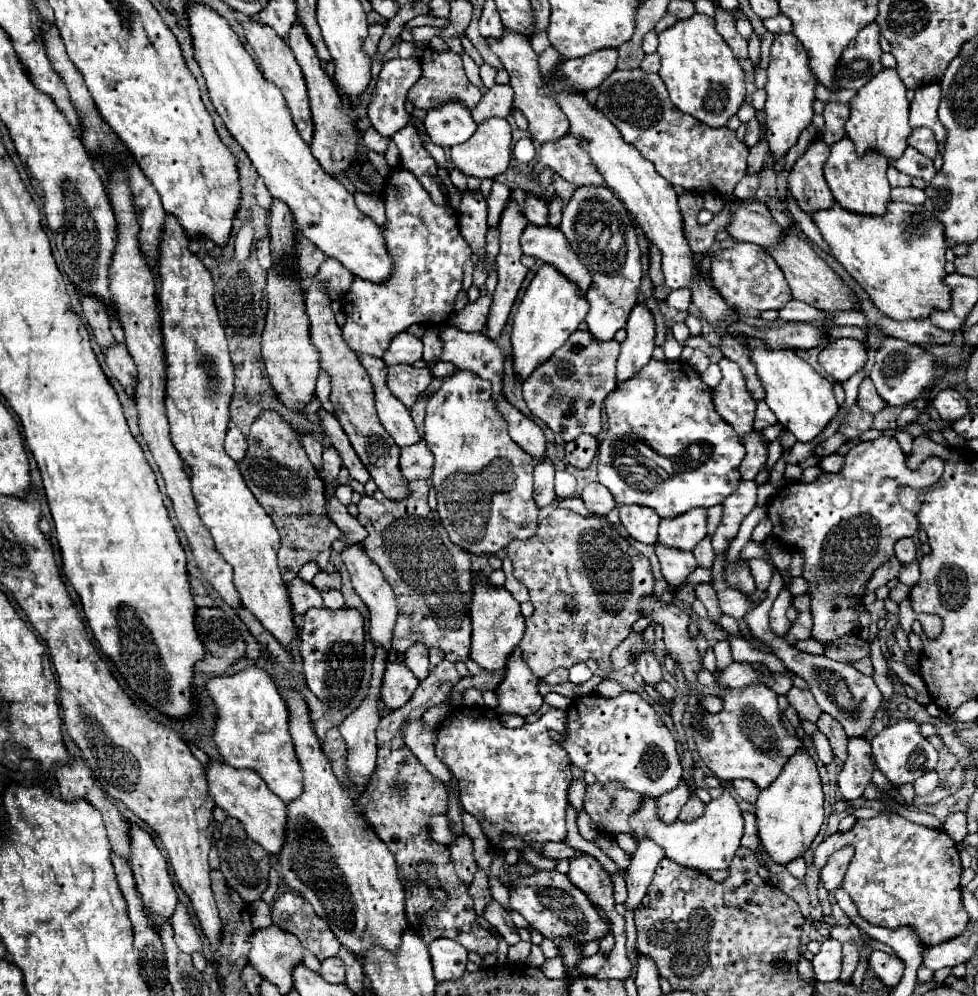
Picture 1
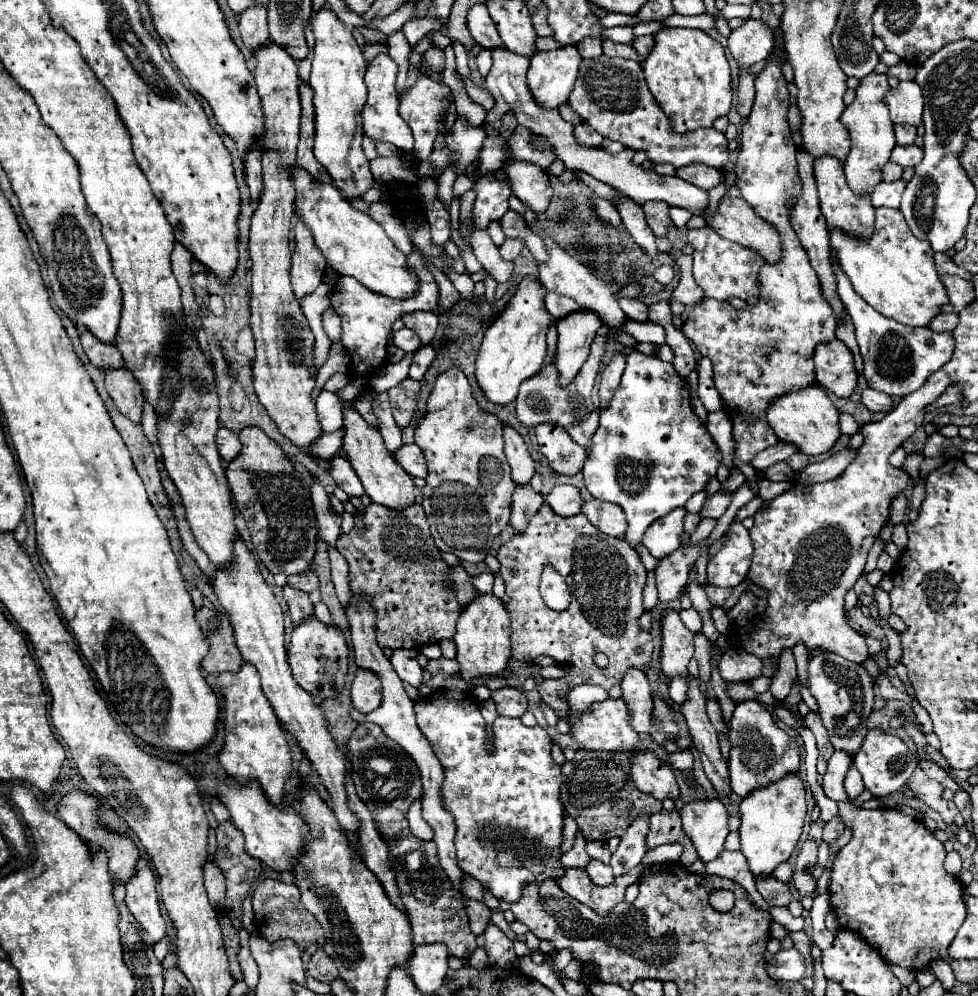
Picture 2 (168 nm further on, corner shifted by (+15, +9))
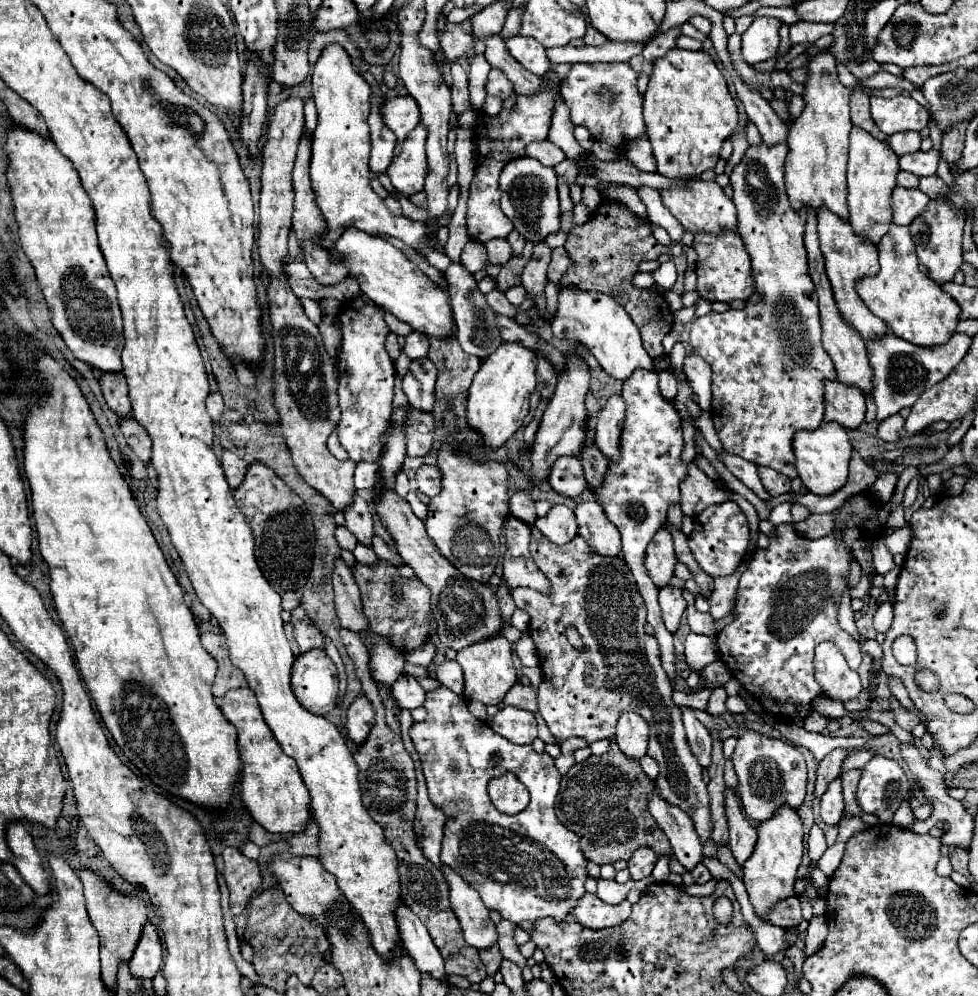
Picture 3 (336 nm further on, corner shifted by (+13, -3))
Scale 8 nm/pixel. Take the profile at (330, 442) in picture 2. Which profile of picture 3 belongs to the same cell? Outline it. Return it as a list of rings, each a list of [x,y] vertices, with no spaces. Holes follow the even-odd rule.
[[[363,295],[345,303],[339,321],[343,331],[343,345],[337,355],[341,407],[341,423],[337,427],[337,435],[351,461],[377,461],[381,457],[381,435],[385,433],[393,411],[391,403],[395,367],[383,345],[389,327],[381,309],[375,303],[369,303],[369,299]]]

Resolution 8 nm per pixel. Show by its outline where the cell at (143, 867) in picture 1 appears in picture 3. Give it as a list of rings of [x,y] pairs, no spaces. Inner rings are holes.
[[[151,923],[145,925],[143,935],[137,943],[137,949],[129,963],[131,977],[137,979],[153,979],[163,967],[163,945]]]

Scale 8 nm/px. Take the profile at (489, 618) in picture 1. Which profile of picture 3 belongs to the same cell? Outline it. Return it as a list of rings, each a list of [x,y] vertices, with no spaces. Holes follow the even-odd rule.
[[[491,637],[471,647],[465,647],[457,653],[457,663],[465,673],[465,693],[463,697],[469,701],[481,701],[485,705],[499,705],[505,693],[517,683],[517,669],[513,665],[513,651],[511,643],[503,637]]]

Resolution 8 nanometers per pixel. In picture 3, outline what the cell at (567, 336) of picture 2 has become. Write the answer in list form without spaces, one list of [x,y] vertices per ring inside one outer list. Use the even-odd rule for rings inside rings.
[[[569,355],[567,371],[563,375],[559,375],[557,389],[545,409],[545,415],[541,419],[541,425],[537,429],[537,435],[535,435],[535,441],[531,447],[531,481],[535,485],[541,485],[543,481],[547,481],[555,459],[559,459],[563,455],[575,455],[575,457],[581,455],[583,445],[585,445],[587,421],[589,421],[589,413],[585,407],[585,393],[589,391],[589,379],[591,379],[591,375],[589,375],[585,361]]]

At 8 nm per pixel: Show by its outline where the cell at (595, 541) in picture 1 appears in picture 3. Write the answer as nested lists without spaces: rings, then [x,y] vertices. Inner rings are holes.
[[[535,527],[531,529],[529,549],[535,565],[543,571],[543,575],[547,575],[551,583],[551,591],[549,595],[543,595],[539,591],[519,587],[513,589],[511,597],[519,609],[531,615],[529,635],[537,647],[539,667],[543,671],[543,683],[539,685],[537,703],[539,703],[539,713],[543,715],[551,735],[555,737],[555,743],[561,745],[569,737],[583,737],[587,743],[593,743],[597,739],[611,739],[615,735],[617,719],[623,711],[635,711],[637,715],[641,715],[651,727],[647,755],[659,763],[659,777],[655,779],[655,787],[661,791],[667,803],[681,807],[691,817],[695,831],[701,843],[705,845],[711,837],[713,819],[709,811],[709,793],[703,781],[703,769],[689,749],[687,735],[681,721],[681,709],[671,699],[673,691],[661,667],[657,639],[645,635],[647,609],[643,597],[637,591],[635,579],[627,563],[623,563],[621,557],[601,557],[593,553],[591,547],[585,543],[585,539],[579,535],[571,539],[567,545],[549,543],[549,539],[545,539]],[[567,627],[577,629],[583,641],[583,649],[575,649],[567,641],[565,637]]]

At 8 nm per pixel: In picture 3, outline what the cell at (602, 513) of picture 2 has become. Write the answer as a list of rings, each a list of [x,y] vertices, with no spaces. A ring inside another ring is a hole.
[[[597,501],[579,503],[575,507],[575,517],[579,535],[595,553],[605,557],[617,557],[621,553],[619,529],[607,519],[607,515],[603,515],[603,509]]]

